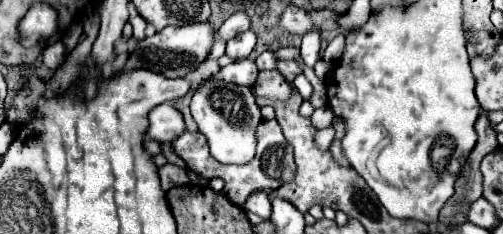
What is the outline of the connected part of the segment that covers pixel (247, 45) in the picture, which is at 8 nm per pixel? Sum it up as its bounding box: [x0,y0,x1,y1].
[226,30,256,60]

